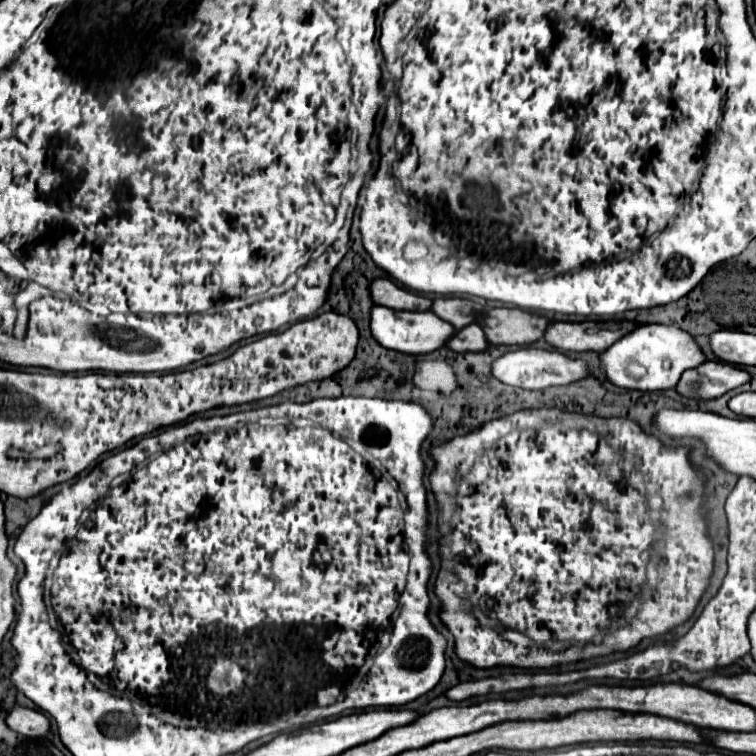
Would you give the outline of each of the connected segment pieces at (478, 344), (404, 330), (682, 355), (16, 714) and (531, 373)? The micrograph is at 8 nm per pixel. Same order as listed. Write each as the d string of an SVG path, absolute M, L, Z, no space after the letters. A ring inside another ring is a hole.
M474 322L474 324L468 324L468 326L456 330L446 340L446 346L454 352L476 352L476 350L486 350L488 342L484 338L482 328Z
M372 306L370 310L370 334L374 340L378 340L378 344L384 348L392 348L404 354L428 354L442 348L442 340L446 340L450 330L454 330L452 324L440 320L432 312L402 312L384 306Z
M644 324L624 334L610 348L600 352L598 360L600 360L600 370L608 376L608 380L614 386L628 388L628 390L668 390L668 388L674 388L674 384L678 382L678 376L686 368L694 368L702 364L706 358L700 352L700 348L694 344L688 332L674 326L664 326L664 324ZM630 362L638 362L646 368L640 378L632 378L626 372L626 366Z
M20 704L10 708L10 712L6 716L6 724L10 730L14 730L22 736L30 736L30 738L44 736L48 732L46 716L38 710L32 710L32 708L26 708Z
M520 348L514 352L506 352L492 362L490 372L500 382L518 386L518 388L526 388L526 390L540 390L540 388L548 388L548 386L570 384L580 378L586 378L586 374L588 374L584 362L570 360L562 352L548 352L548 350L538 350L538 348Z

